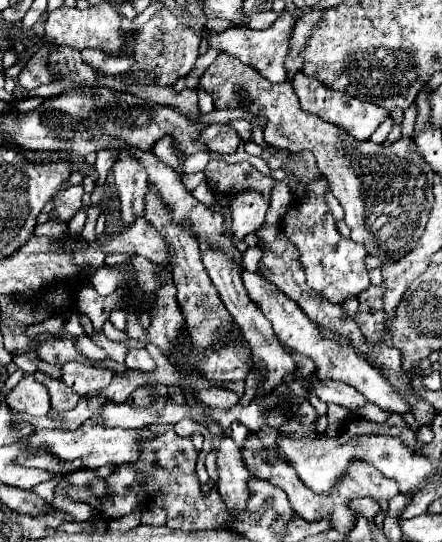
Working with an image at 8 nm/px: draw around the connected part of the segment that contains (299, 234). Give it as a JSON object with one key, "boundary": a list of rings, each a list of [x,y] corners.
{"boundary":[[[325,177],[305,187],[307,187],[307,197],[289,209],[289,213],[281,223],[281,229],[301,253],[299,261],[305,269],[309,287],[315,289],[329,303],[343,303],[347,297],[357,295],[371,285],[369,273],[365,269],[367,253],[363,245],[357,245],[355,241],[341,237],[341,233],[337,231],[335,219],[325,203],[325,191],[327,191]]]}

